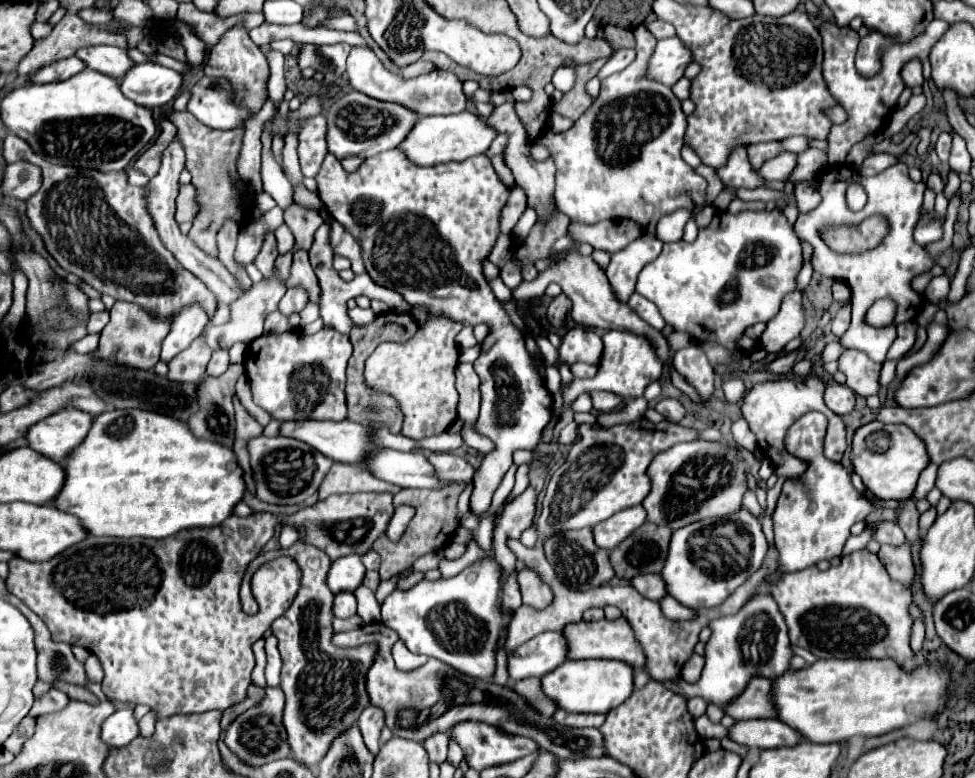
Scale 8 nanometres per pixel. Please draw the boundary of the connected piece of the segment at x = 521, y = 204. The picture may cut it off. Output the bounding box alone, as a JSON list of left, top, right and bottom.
[502,186,527,218]

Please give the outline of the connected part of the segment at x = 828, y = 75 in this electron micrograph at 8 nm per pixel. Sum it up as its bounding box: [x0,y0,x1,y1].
[820,20,950,166]

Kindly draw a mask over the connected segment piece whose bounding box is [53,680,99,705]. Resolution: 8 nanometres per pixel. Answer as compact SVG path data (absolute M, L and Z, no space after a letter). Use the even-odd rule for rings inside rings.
M56 680L53 685L55 685L53 686L54 688L57 688L58 690L67 694L70 699L84 701L92 705L99 703L98 698L89 690L86 690L85 687L71 686L62 680Z

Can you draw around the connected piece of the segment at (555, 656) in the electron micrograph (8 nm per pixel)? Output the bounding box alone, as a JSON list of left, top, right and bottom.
[508,632,568,680]

